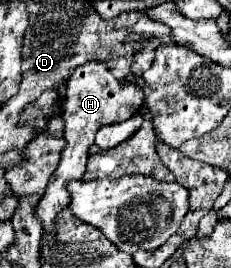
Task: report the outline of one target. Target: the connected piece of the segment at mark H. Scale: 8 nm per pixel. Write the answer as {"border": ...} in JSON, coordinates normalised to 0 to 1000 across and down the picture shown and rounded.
{"border":[[[381,228],[312,272],[312,287],[286,310],[277,384],[268,384],[286,549],[268,571],[260,616],[242,623],[242,646],[225,646],[225,675],[208,675],[208,705],[156,780],[156,802],[182,817],[190,854],[234,854],[234,810],[277,772],[294,772],[303,720],[286,705],[286,675],[346,668],[364,653],[381,549],[407,534],[416,489],[442,466],[494,466],[494,459],[528,459],[563,444],[571,429],[589,429],[589,414],[606,414],[615,377],[623,377],[623,340],[589,325],[580,310],[511,302],[442,228]]]}

